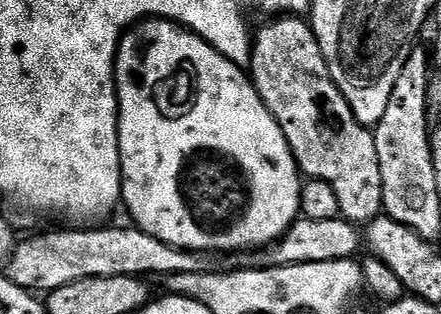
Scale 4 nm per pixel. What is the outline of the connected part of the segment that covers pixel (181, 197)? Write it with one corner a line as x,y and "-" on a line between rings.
147,19
143,22
135,23
133,28
123,35
121,43
118,44
118,60
114,63
114,81
118,84
118,144
120,145
120,161
122,162
122,203
124,207
130,210
130,215
134,218
131,219
133,226
139,227
144,233
148,233
176,249
196,251
205,253
210,257
215,257
214,255
230,255
233,251
254,251
257,247
269,248
277,243
283,233
302,215
304,179
298,170
298,162
292,157
292,149
288,145
288,141
284,137
276,117
272,117
272,113
258,96
258,90
255,89
254,81
250,78
249,74
243,68
237,67
232,61
228,61
228,57
221,55
217,49
212,45
208,45
200,36
179,27
177,23
172,23
169,19

